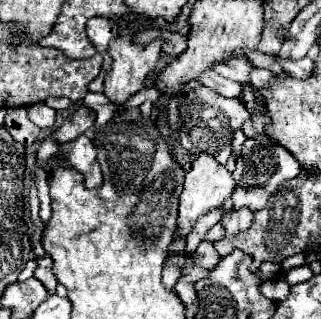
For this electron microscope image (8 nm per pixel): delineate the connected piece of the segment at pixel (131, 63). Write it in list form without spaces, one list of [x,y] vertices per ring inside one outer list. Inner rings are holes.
[[[118,35],[116,39],[112,39],[112,43],[108,47],[108,53],[112,57],[112,69],[104,77],[104,95],[108,95],[112,101],[124,105],[136,91],[144,89],[144,79],[156,67],[162,43],[164,43],[162,39],[154,39],[148,45],[138,45],[132,41],[132,35]]]

